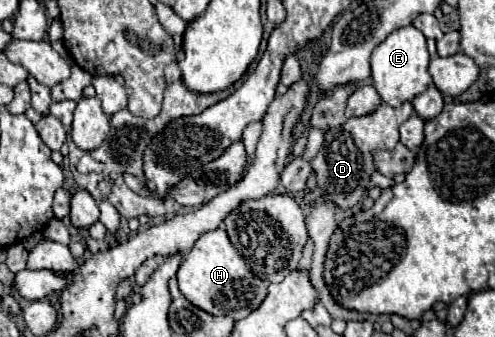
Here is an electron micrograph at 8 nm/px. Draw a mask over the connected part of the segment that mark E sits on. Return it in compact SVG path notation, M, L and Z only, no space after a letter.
M402 27L390 33L372 53L372 83L380 99L390 107L400 107L404 101L412 101L416 95L428 89L432 77L428 73L428 49L426 37L418 29Z

